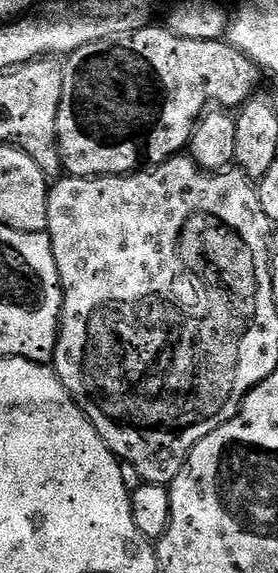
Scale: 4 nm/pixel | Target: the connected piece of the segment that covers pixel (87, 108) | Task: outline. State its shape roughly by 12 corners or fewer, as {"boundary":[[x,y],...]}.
{"boundary":[[166,26],[71,53],[57,110],[73,176],[163,164],[195,84],[238,109],[261,70]]}

